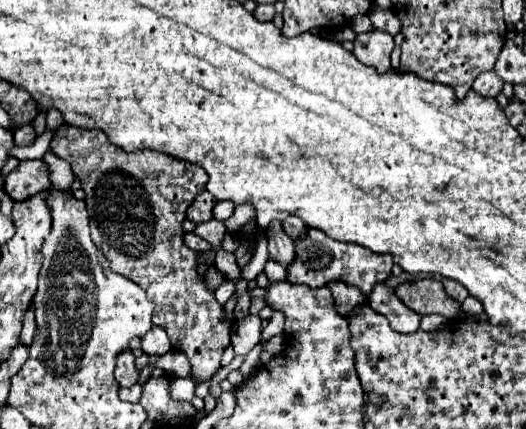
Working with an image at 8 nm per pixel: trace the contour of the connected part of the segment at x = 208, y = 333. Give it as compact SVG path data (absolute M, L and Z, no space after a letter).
M63 124L53 132L51 152L61 160L71 164L75 178L83 182L83 190L87 194L87 212L91 222L91 240L95 246L107 256L111 268L117 274L137 282L145 288L149 300L155 304L153 324L161 326L173 344L173 348L183 350L191 362L191 374L201 382L211 378L219 370L219 362L225 346L229 344L229 320L225 318L223 306L217 304L211 290L205 288L203 278L197 274L197 258L195 252L183 244L181 222L185 220L185 210L193 202L193 198L205 190L207 174L199 166L191 166L185 160L171 158L167 154L153 154L153 160L145 160L143 152L127 154L119 150L111 142L107 142L101 130L85 130L77 126Z

